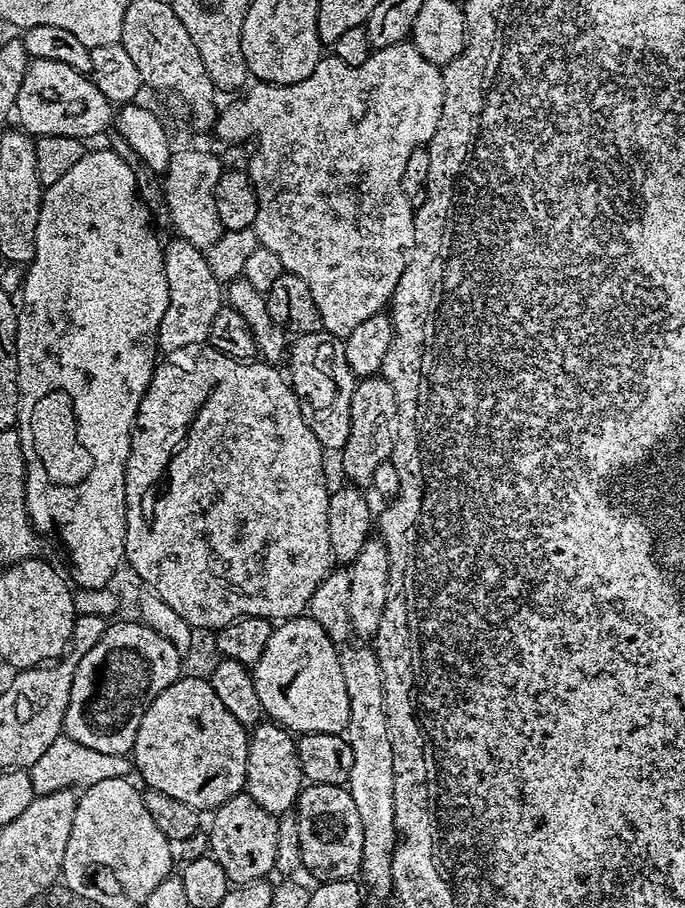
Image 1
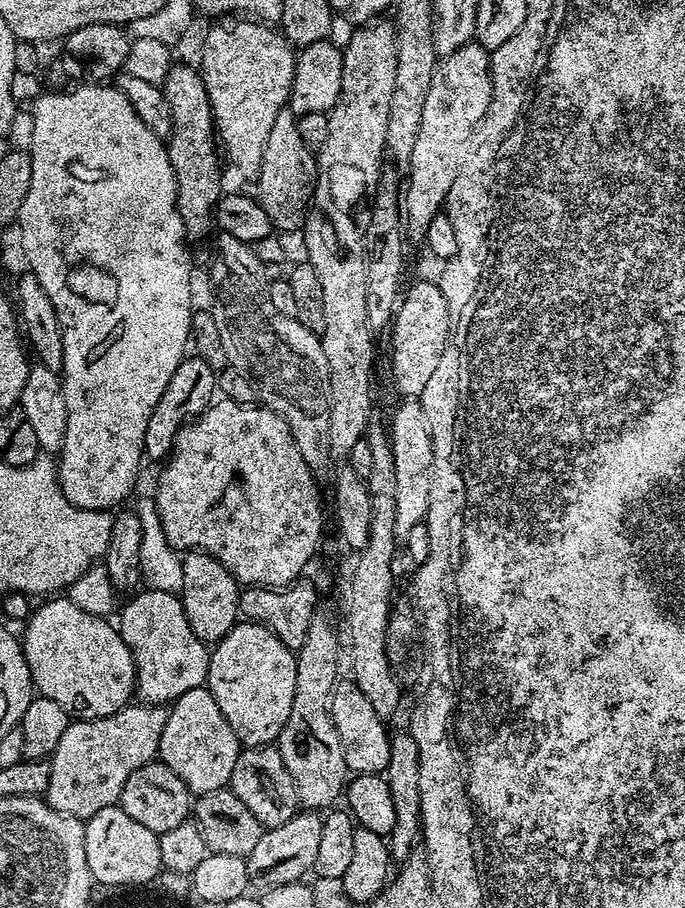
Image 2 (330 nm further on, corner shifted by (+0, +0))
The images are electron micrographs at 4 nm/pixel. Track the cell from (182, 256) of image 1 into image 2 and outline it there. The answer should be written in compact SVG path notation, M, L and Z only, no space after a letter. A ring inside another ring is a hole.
M196 354L189 355L180 361L178 370L170 378L166 390L162 390L162 398L158 398L158 406L154 406L154 414L150 414L150 422L146 422L146 438L144 454L150 461L167 461L172 455L172 443L184 425L207 410L218 392L218 372L207 361Z

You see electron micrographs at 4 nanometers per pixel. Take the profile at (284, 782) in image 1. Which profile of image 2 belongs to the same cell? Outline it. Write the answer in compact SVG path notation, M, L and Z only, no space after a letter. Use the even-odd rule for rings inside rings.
M238 622L230 630L230 634L226 634L223 639L214 645L208 658L208 678L206 686L214 694L214 700L218 702L218 708L222 710L222 714L226 718L226 722L230 722L230 730L234 730L234 734L238 738L238 742L244 748L266 748L275 745L282 734L282 726L286 726L286 718L290 718L290 705L294 703L294 682L296 681L296 658L293 649L288 648L274 633L266 626L261 624L253 624L251 622Z

